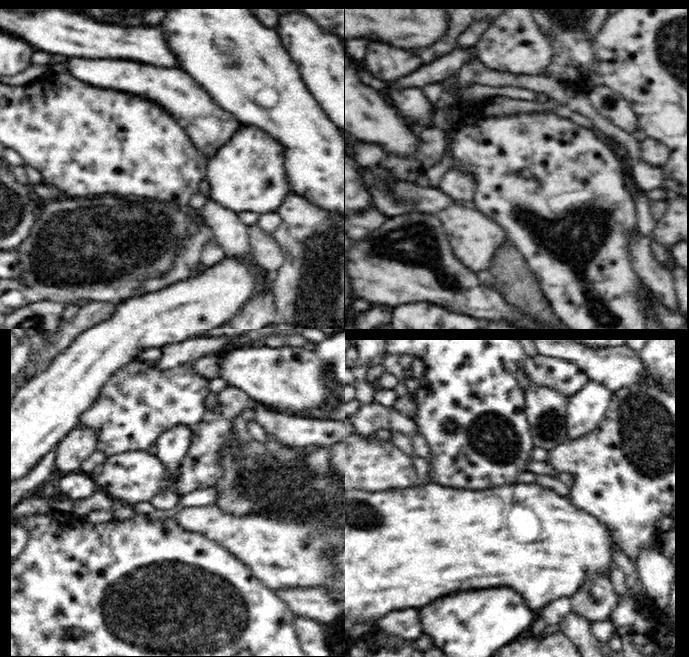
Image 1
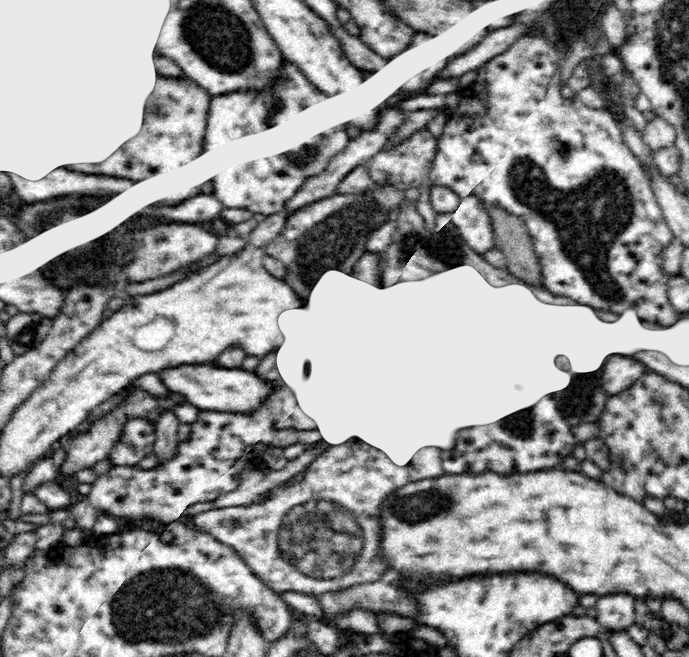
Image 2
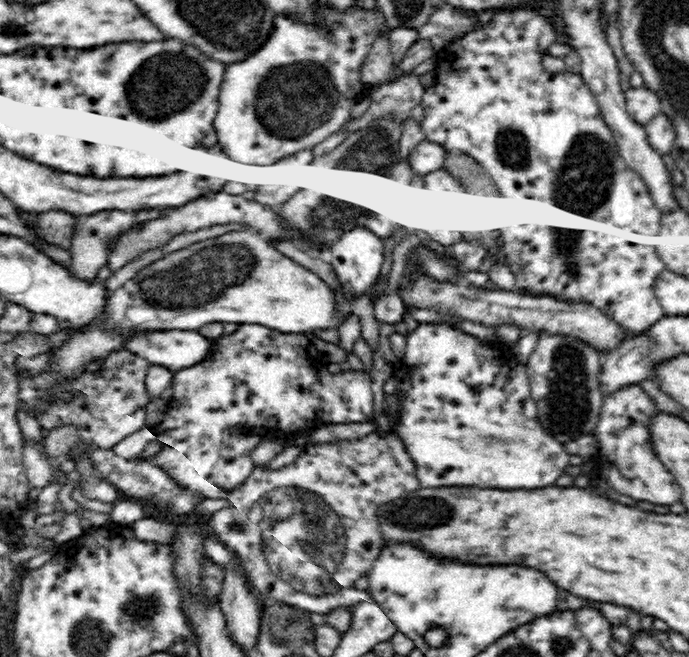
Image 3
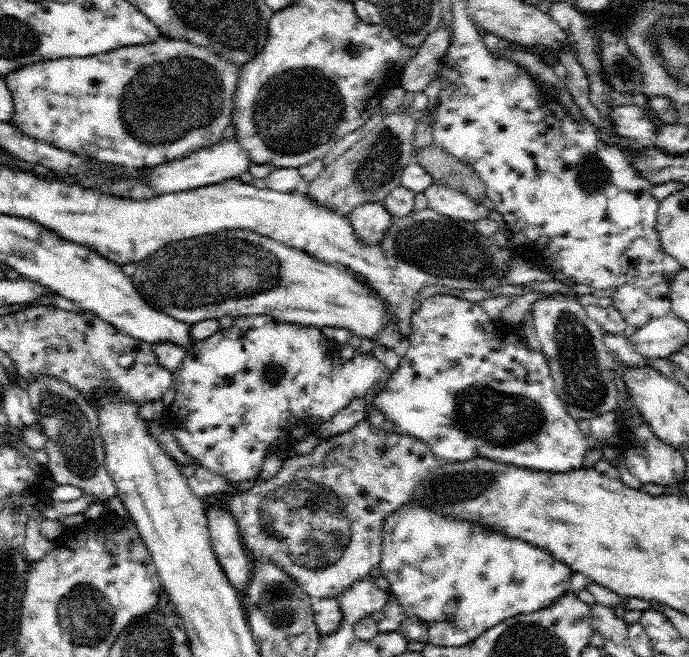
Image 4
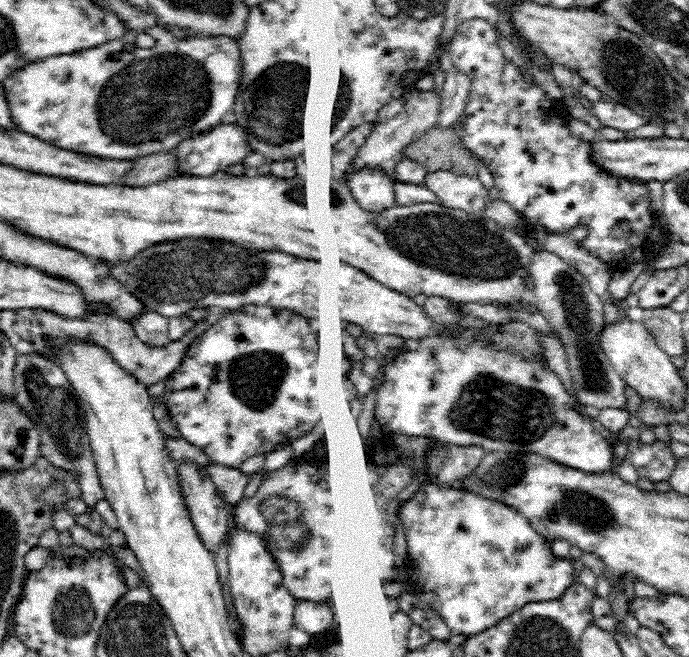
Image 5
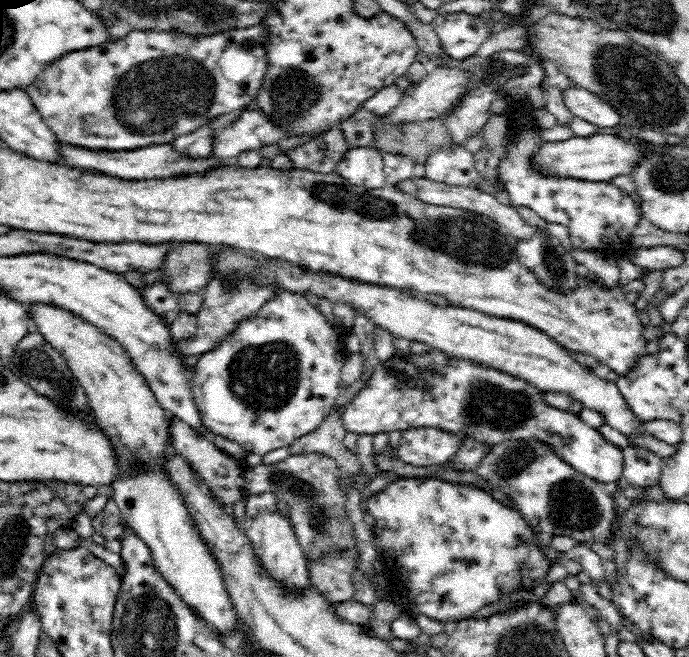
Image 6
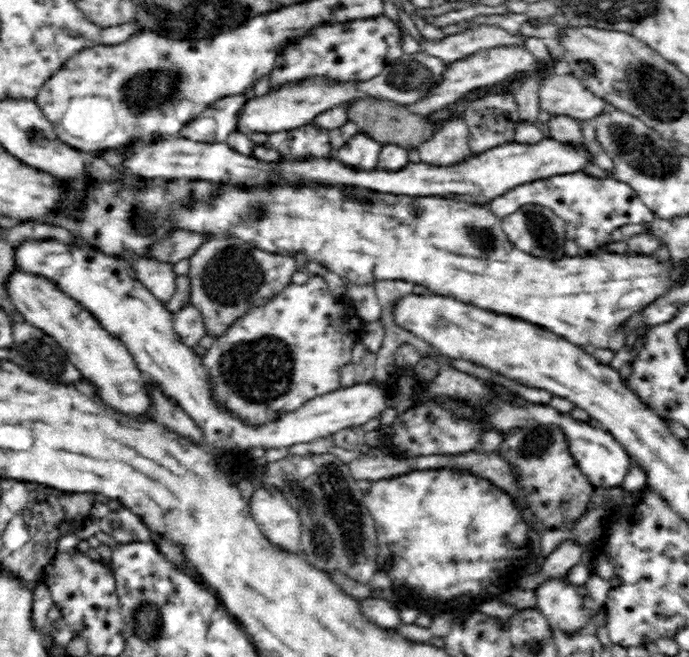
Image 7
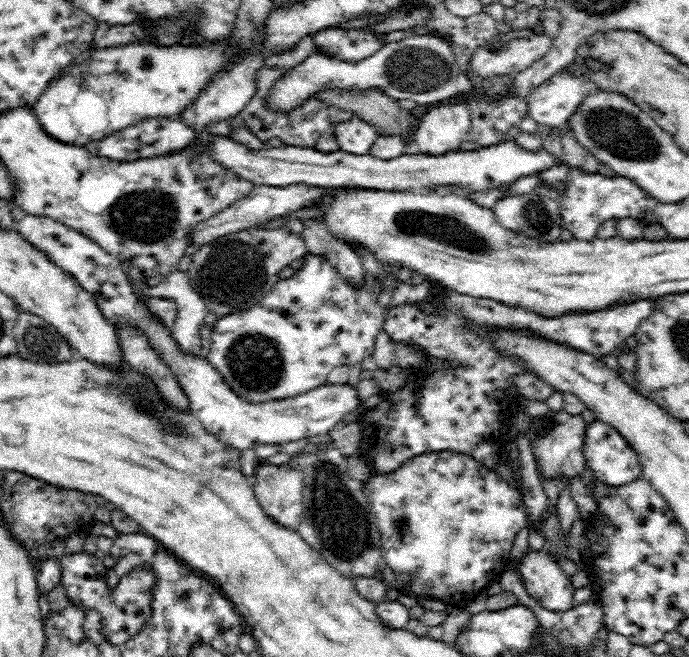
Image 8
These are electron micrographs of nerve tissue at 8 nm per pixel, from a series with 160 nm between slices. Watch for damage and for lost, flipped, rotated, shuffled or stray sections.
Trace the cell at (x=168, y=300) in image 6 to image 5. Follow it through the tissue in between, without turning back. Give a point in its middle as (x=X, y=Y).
(x=152, y=328)

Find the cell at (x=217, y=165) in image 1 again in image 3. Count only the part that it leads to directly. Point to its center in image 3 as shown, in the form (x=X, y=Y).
(x=301, y=88)

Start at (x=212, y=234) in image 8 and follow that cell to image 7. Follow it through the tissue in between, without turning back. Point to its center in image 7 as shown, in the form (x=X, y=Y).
(x=180, y=246)

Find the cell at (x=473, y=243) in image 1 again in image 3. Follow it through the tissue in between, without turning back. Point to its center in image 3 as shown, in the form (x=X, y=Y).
(x=443, y=185)

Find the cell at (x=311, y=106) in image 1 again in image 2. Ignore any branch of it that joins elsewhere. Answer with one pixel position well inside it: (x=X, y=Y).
(x=191, y=12)

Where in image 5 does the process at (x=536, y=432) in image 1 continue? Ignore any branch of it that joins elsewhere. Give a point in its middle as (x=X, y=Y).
(x=564, y=296)

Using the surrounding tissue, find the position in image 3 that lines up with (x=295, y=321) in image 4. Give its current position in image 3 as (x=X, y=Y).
(x=287, y=321)

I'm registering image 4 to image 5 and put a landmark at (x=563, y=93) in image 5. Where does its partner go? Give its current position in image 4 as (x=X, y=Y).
(x=553, y=94)

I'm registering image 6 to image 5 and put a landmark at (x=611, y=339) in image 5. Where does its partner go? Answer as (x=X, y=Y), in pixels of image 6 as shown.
(x=599, y=340)

